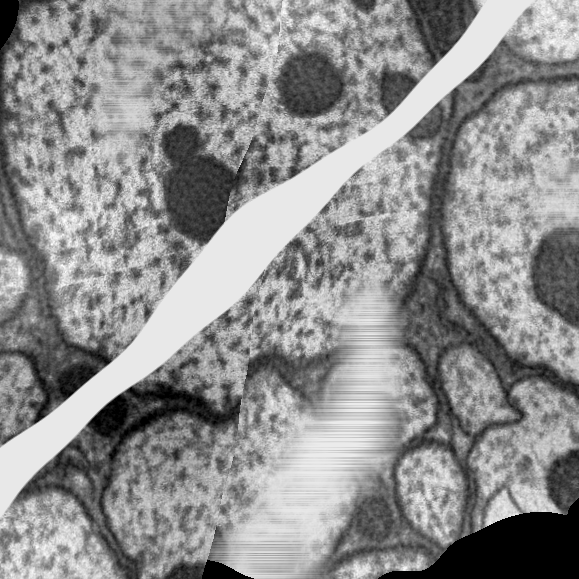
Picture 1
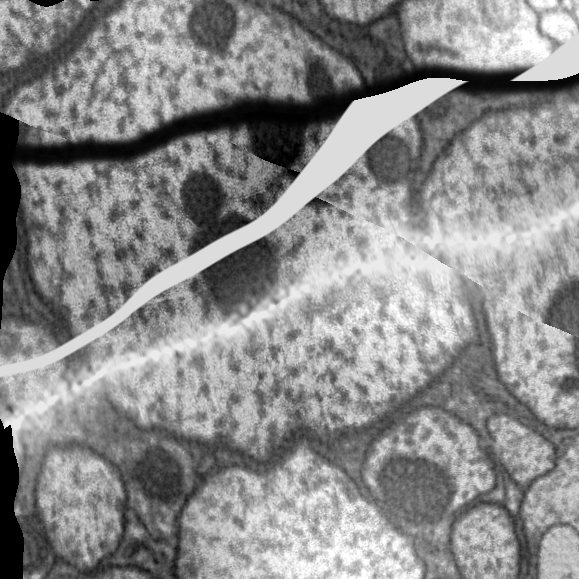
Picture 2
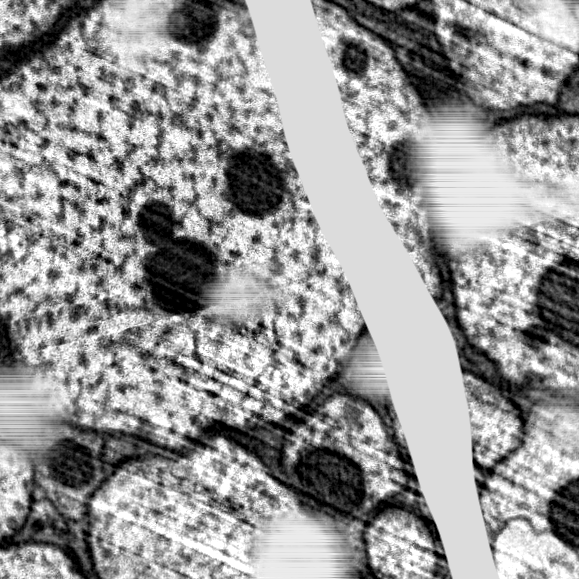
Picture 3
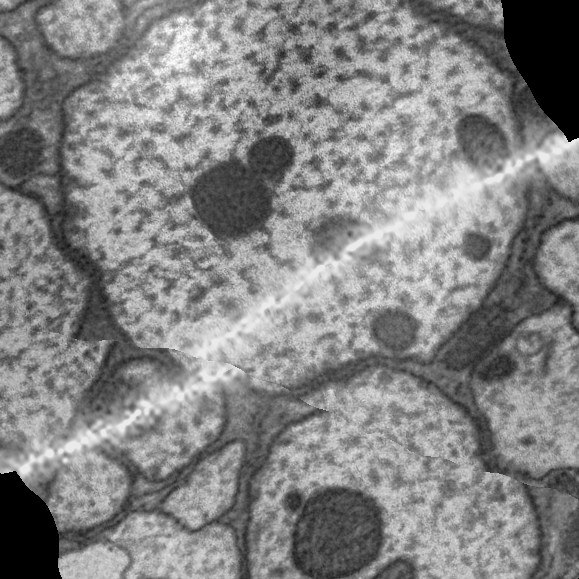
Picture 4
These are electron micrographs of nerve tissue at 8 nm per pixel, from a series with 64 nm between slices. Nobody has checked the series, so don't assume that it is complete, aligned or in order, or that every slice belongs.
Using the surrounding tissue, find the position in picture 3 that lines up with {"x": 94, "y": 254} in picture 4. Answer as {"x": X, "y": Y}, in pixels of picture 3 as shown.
{"x": 198, "y": 424}

